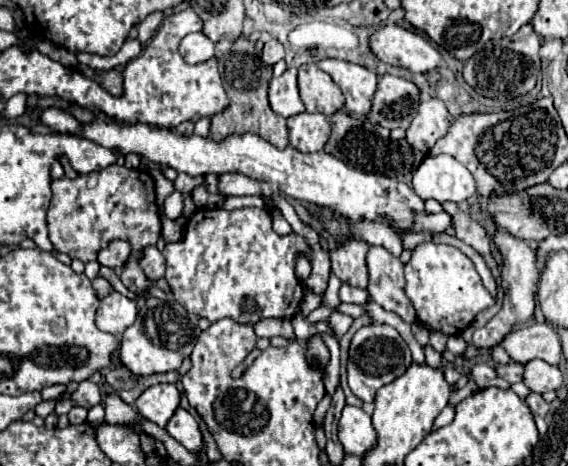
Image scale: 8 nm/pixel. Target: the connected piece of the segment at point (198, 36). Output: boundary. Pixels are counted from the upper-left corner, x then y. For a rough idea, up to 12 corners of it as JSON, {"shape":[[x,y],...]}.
{"shape":[[203,32],[181,40],[179,52],[187,64],[215,56],[215,44]]}

